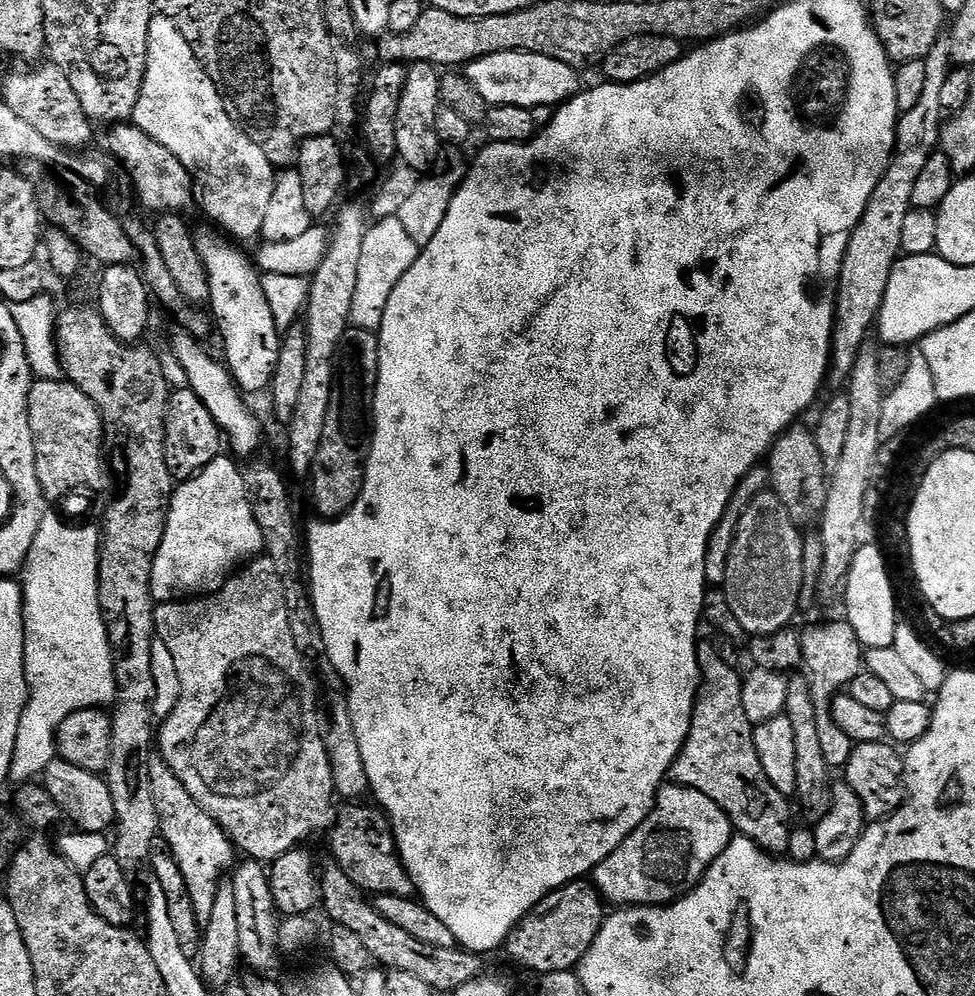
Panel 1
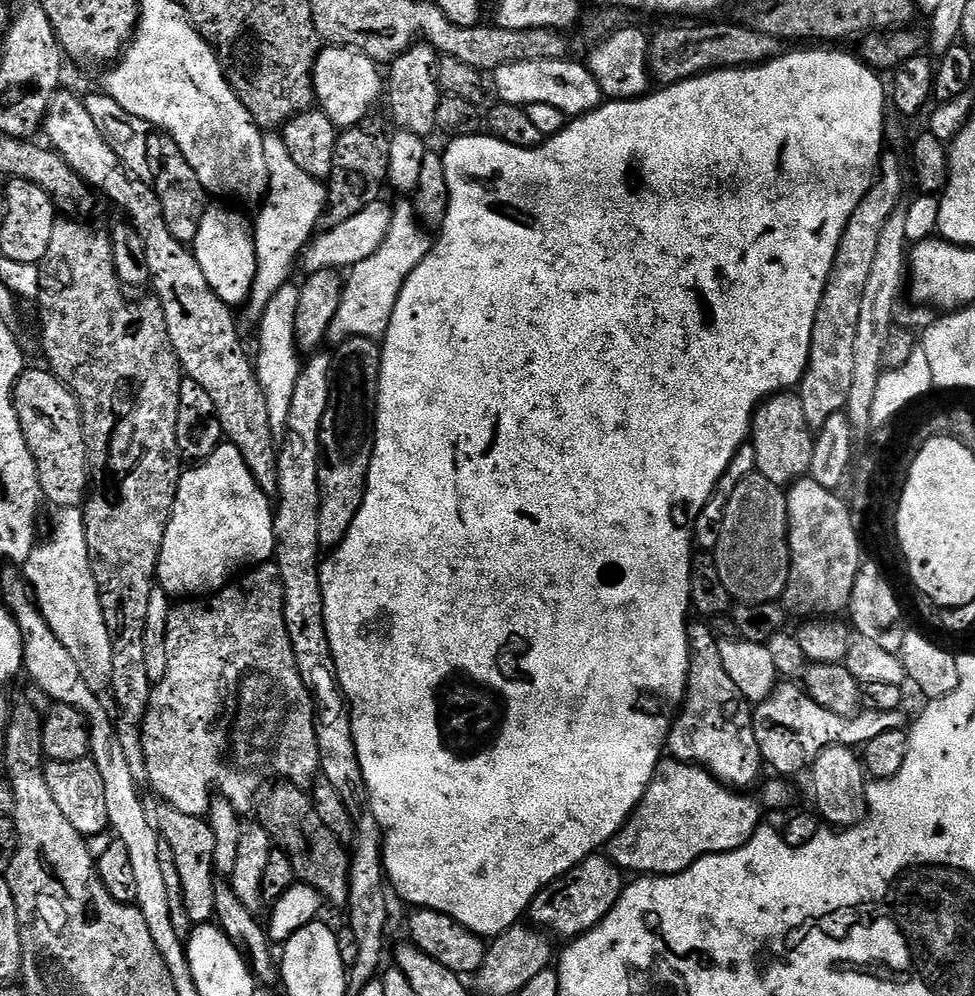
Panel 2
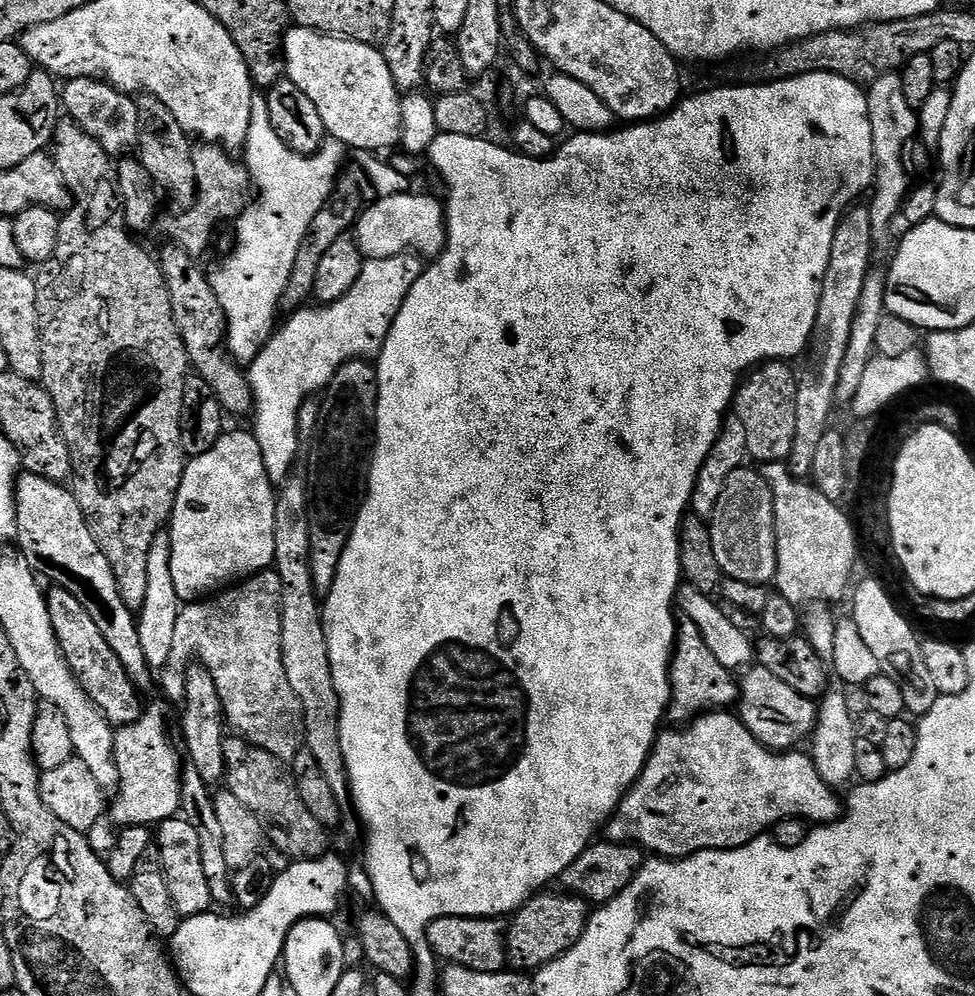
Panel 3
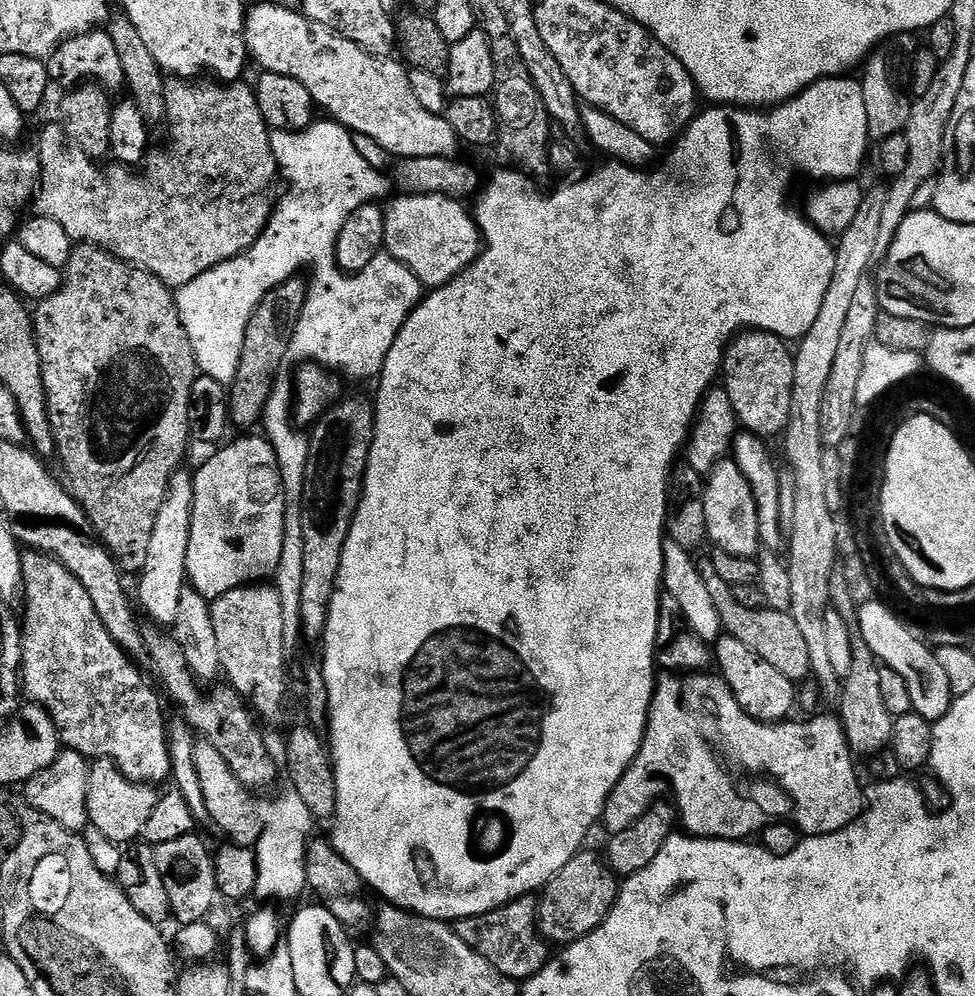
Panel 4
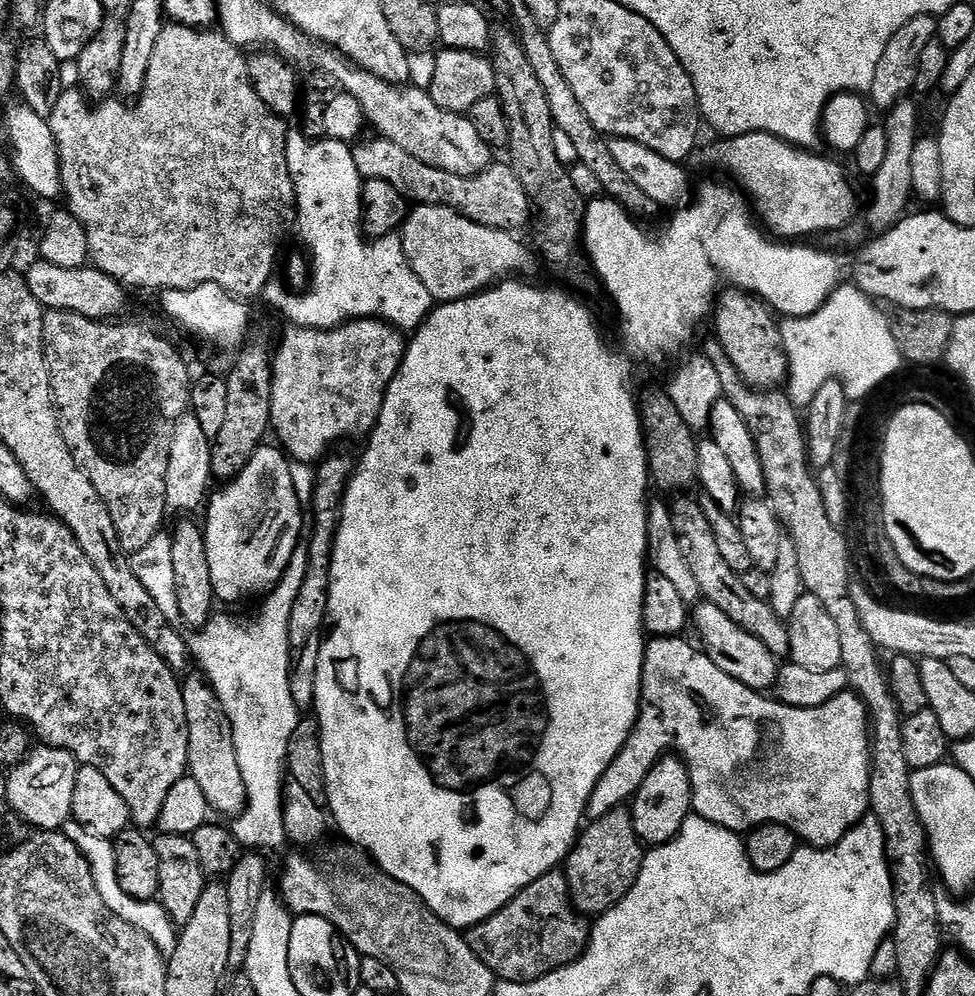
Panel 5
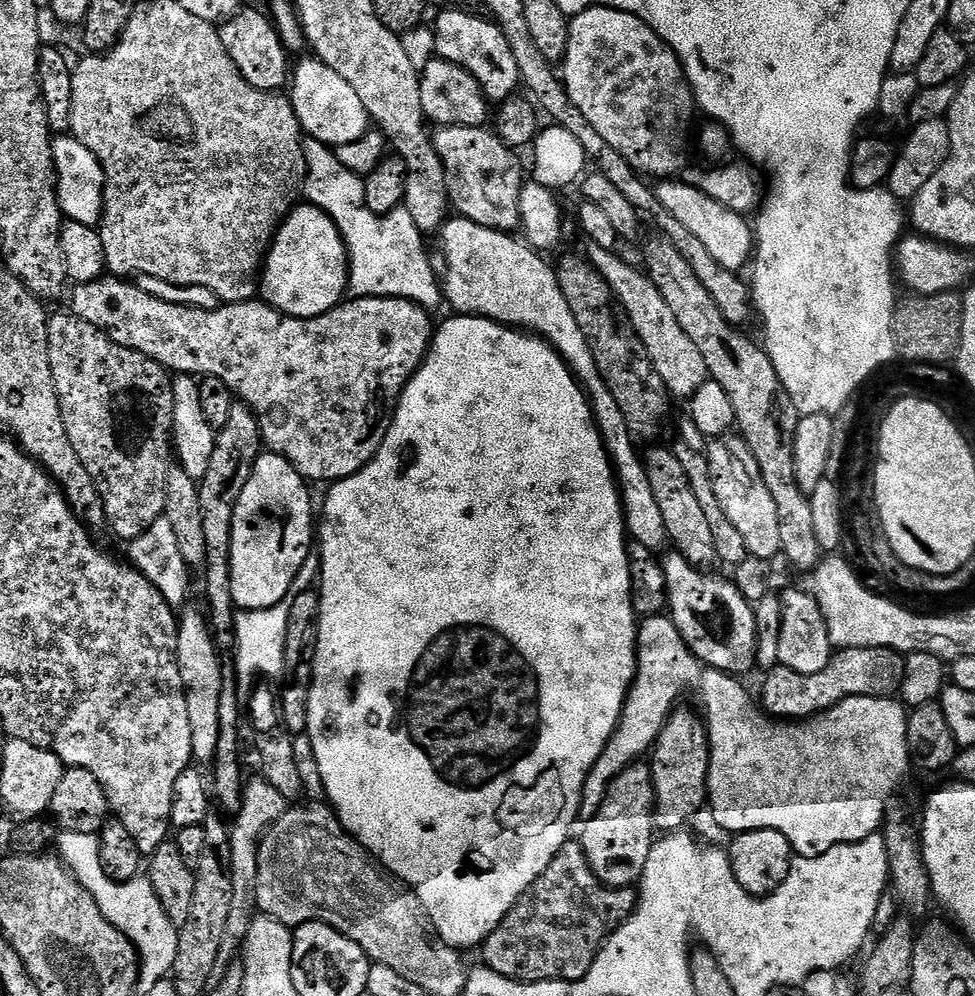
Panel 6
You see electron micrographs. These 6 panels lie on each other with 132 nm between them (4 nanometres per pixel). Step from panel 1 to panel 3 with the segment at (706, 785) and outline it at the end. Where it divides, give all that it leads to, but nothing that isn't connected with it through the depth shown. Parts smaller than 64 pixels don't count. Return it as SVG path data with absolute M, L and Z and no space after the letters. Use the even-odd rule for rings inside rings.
M683 614L676 616L676 642L672 645L672 659L668 665L668 685L670 694L666 716L669 721L672 719L671 723L676 726L683 726L706 712L731 709L738 700L737 677L726 666L722 666L718 658L714 658L710 646L706 646L706 638L702 638L702 630L698 630L698 625Z

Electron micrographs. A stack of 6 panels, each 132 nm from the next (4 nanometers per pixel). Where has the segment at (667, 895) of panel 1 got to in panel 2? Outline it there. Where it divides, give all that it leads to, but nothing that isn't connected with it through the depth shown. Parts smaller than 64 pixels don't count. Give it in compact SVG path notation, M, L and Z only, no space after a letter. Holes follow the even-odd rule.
M661 759L634 815L606 846L606 855L625 873L673 876L703 856L733 852L761 827L760 808L748 797L714 779L704 768Z

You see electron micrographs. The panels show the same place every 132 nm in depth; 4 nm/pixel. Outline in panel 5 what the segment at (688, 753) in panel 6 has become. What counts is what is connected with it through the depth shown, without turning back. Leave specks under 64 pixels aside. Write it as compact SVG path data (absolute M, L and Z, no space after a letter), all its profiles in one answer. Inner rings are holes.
M669 754L659 760L646 774L646 782L630 804L632 821L641 844L655 846L668 844L682 830L688 816L693 815L692 779L688 766L679 755Z

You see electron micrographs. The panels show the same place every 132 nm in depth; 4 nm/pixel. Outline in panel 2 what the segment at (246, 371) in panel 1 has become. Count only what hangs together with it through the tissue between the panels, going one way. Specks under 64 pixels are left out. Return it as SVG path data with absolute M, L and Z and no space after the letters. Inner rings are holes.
M209 205L199 220L198 234L192 243L192 253L199 269L216 297L229 307L243 305L250 295L255 278L256 256L253 233L245 220L222 208Z

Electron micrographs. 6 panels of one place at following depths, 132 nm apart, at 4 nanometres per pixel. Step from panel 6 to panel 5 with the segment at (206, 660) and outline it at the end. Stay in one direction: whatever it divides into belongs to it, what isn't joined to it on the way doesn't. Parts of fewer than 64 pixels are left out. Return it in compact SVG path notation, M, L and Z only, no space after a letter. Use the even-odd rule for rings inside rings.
M189 675L183 681L182 702L186 702L186 726L188 727L187 775L198 782L206 794L206 802L213 813L221 812L227 818L243 814L248 805L246 782L242 782L242 769L238 766L238 754L234 754L232 724L226 718L218 702L216 692L203 675Z

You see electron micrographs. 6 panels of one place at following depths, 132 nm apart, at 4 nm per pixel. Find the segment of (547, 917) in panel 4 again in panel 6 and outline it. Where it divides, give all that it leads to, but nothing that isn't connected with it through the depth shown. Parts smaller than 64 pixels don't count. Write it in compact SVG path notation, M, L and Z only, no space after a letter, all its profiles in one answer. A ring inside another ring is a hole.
M651 763L628 764L618 778L610 782L598 814L594 814L592 820L583 821L582 827L584 833L579 833L578 839L596 877L611 888L632 888L646 870L658 832Z

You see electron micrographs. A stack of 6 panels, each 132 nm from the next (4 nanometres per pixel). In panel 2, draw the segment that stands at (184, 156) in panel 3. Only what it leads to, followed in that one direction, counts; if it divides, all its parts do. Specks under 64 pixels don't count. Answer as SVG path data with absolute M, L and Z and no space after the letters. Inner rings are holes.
M166 134L149 135L146 142L146 158L147 175L152 176L150 187L156 191L156 197L162 206L162 218L166 220L166 230L170 230L170 234L180 244L191 245L195 235L198 234L199 220L206 207L206 193L202 182L198 182L198 174L188 165L176 143Z

